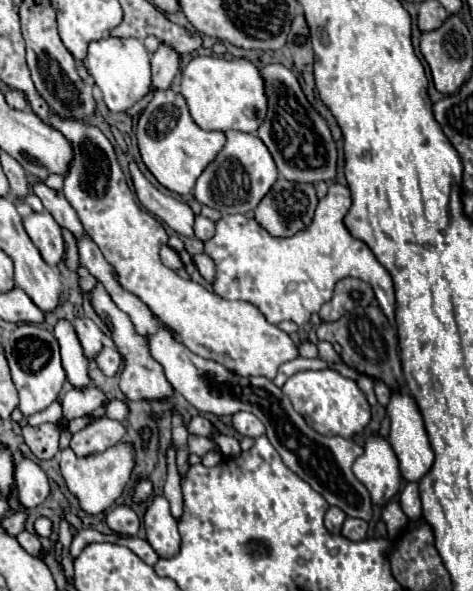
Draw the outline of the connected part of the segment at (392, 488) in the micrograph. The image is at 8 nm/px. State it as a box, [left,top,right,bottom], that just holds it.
[354,436,400,508]

